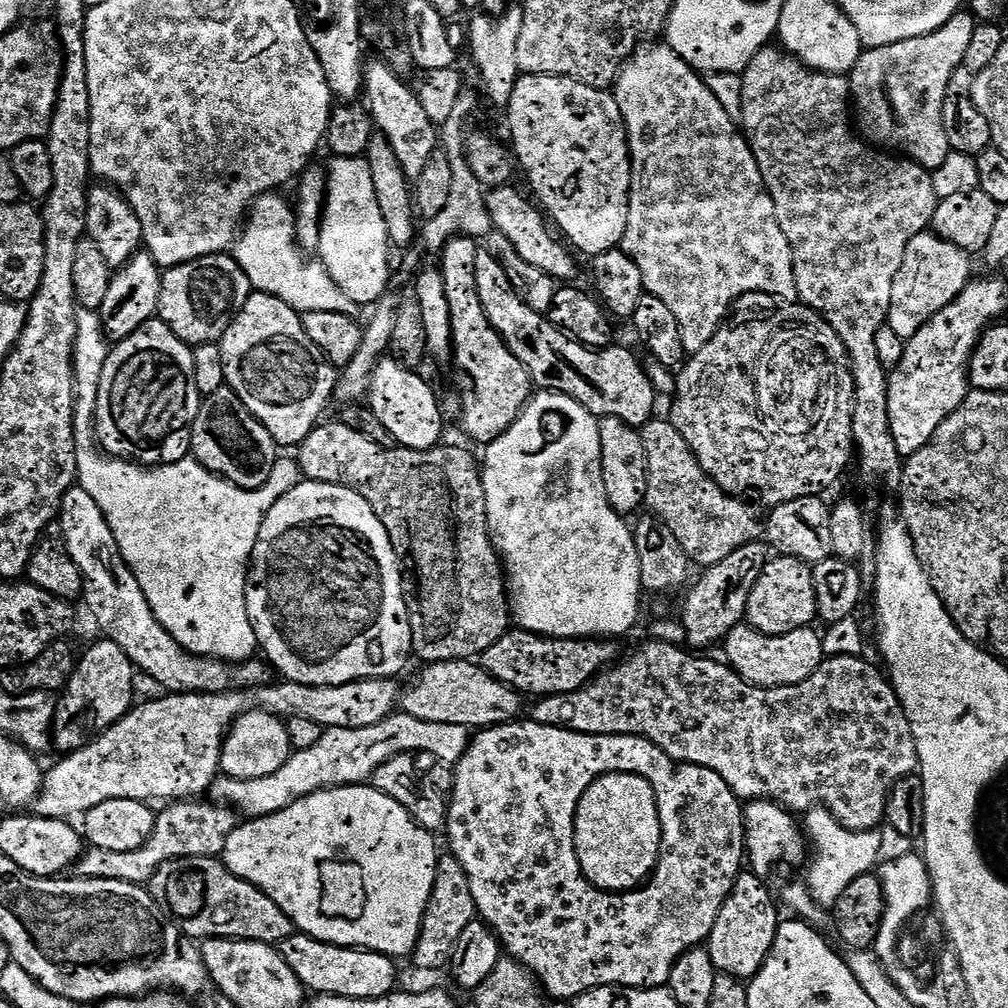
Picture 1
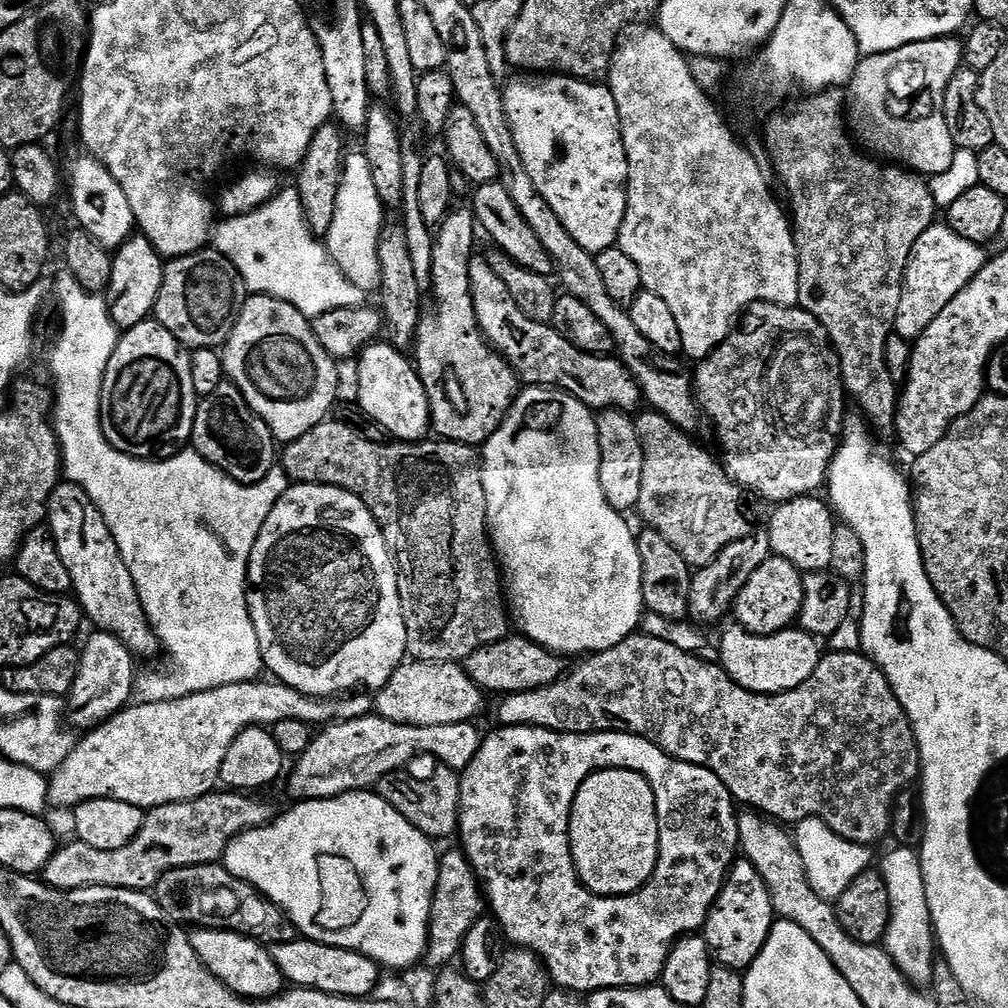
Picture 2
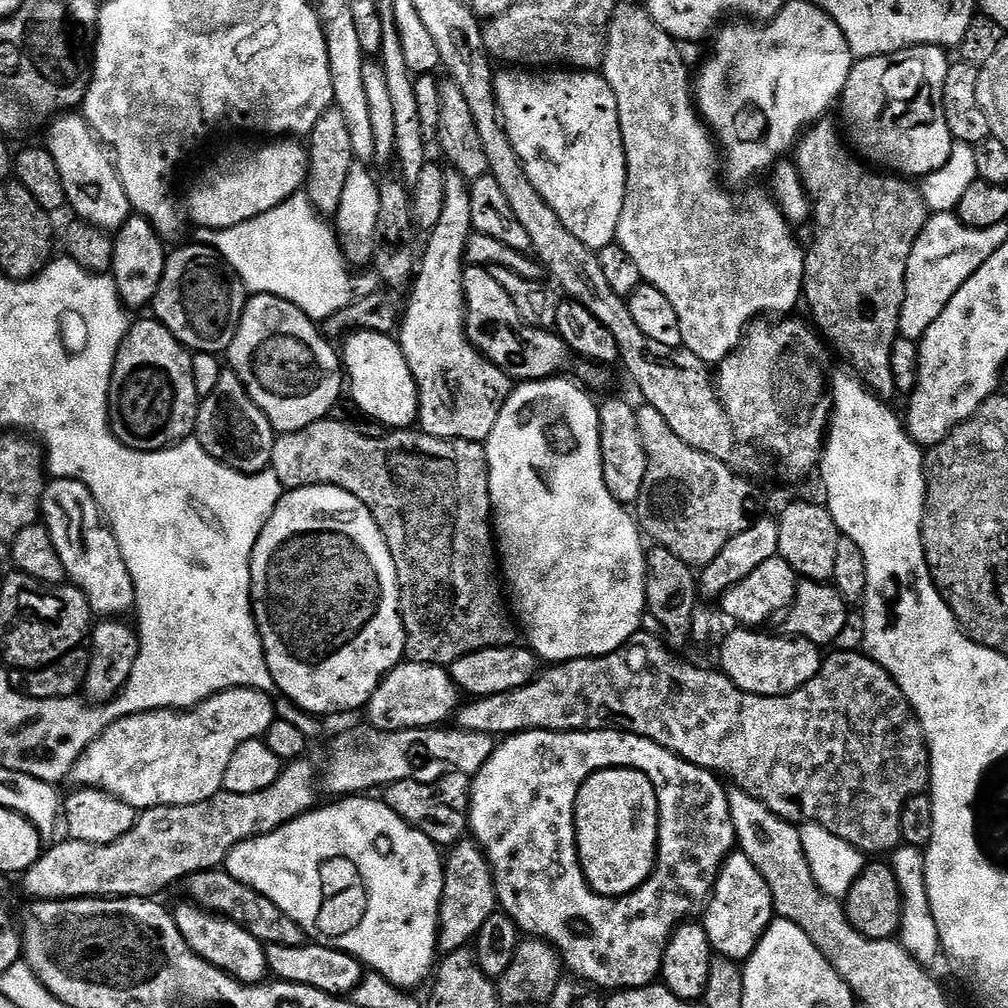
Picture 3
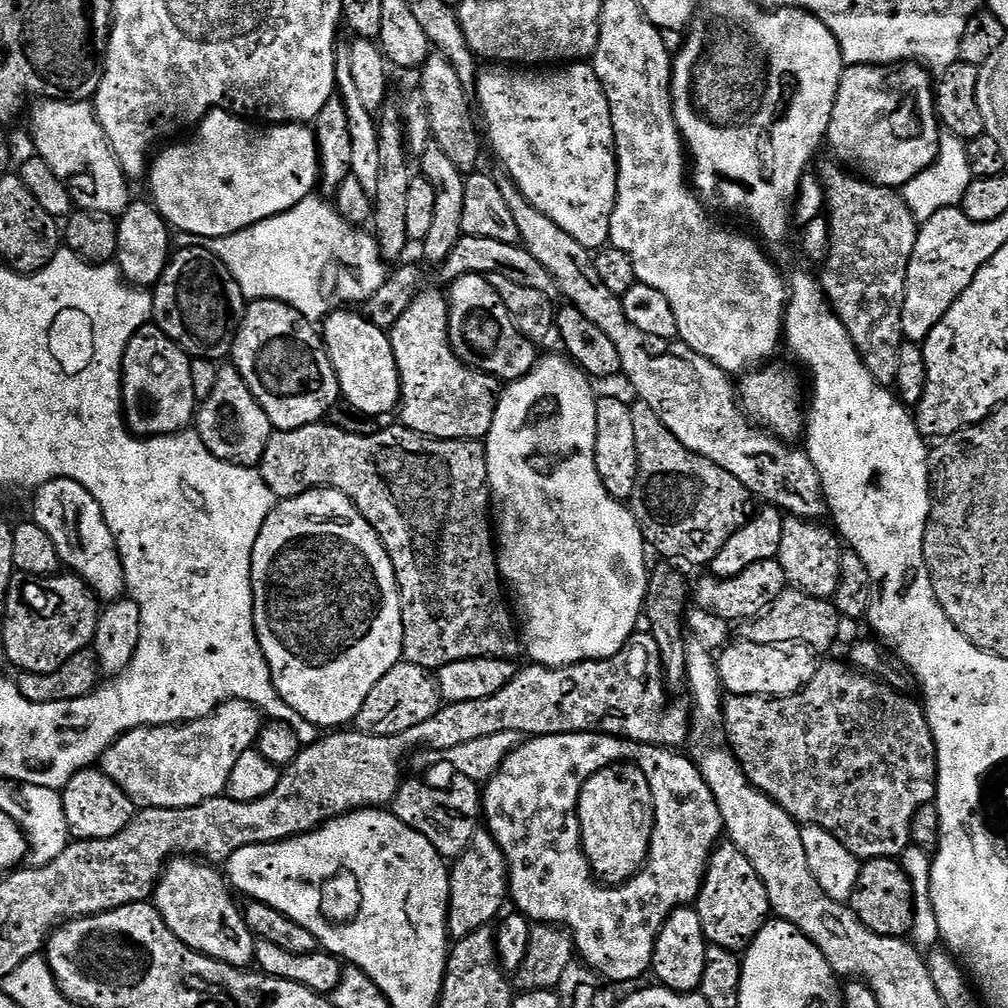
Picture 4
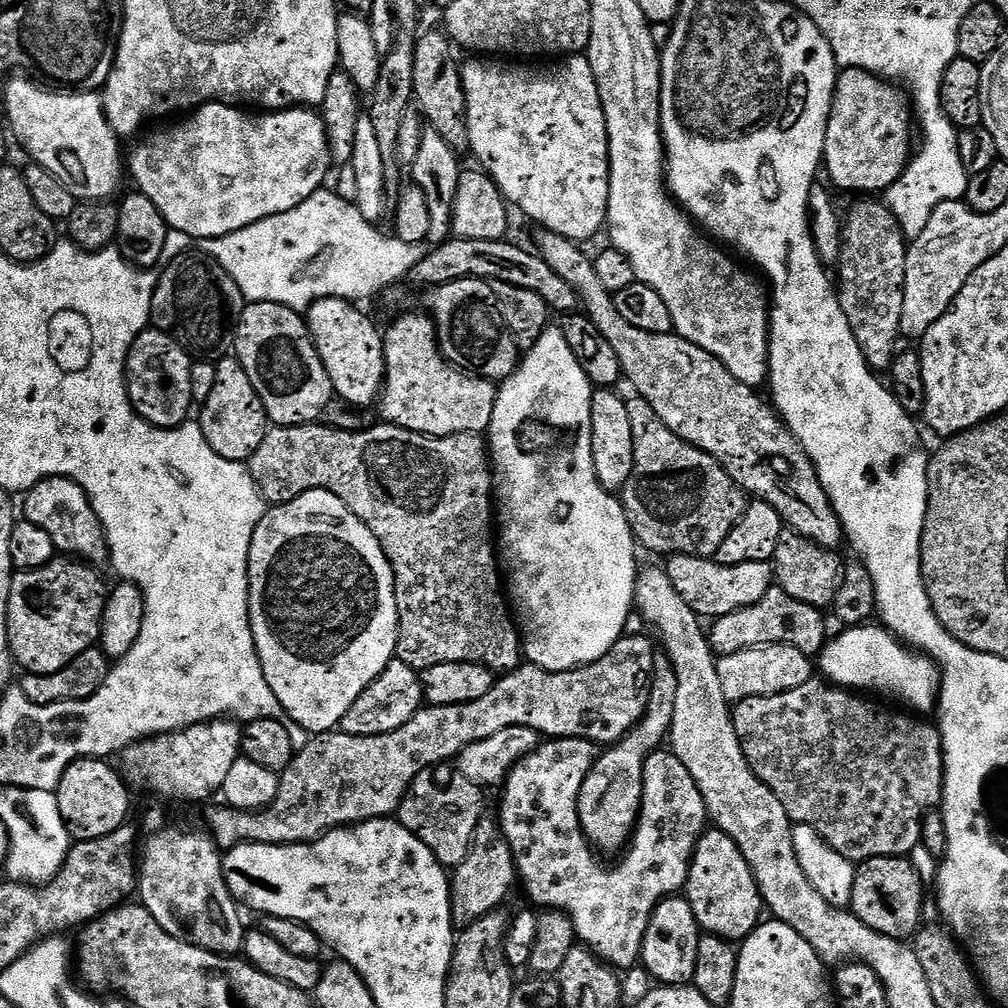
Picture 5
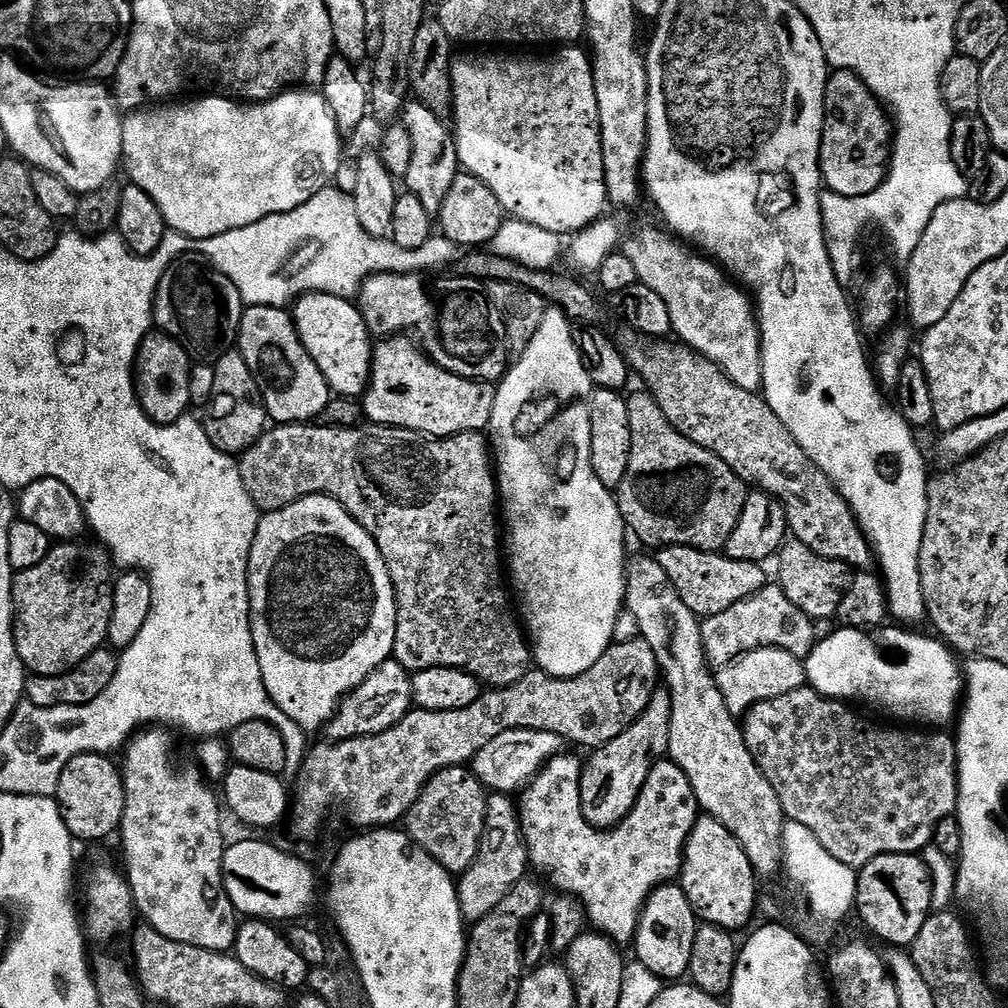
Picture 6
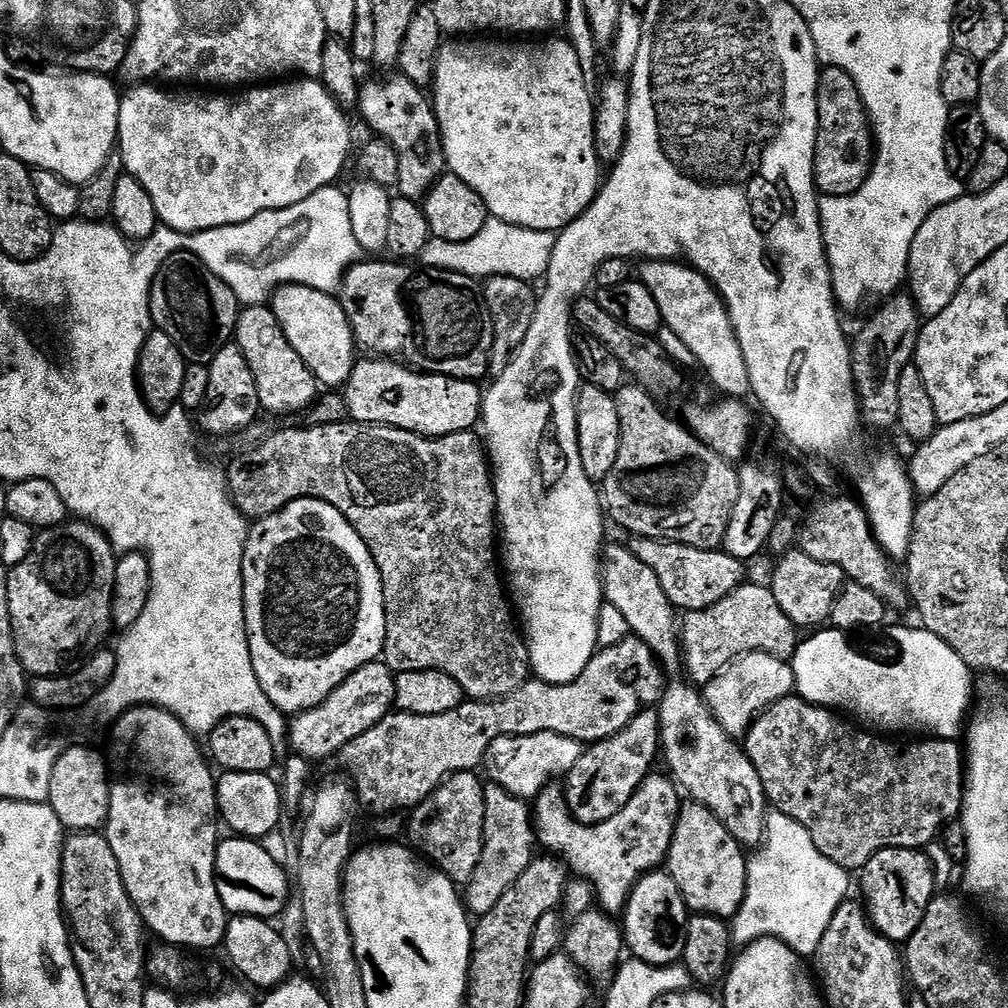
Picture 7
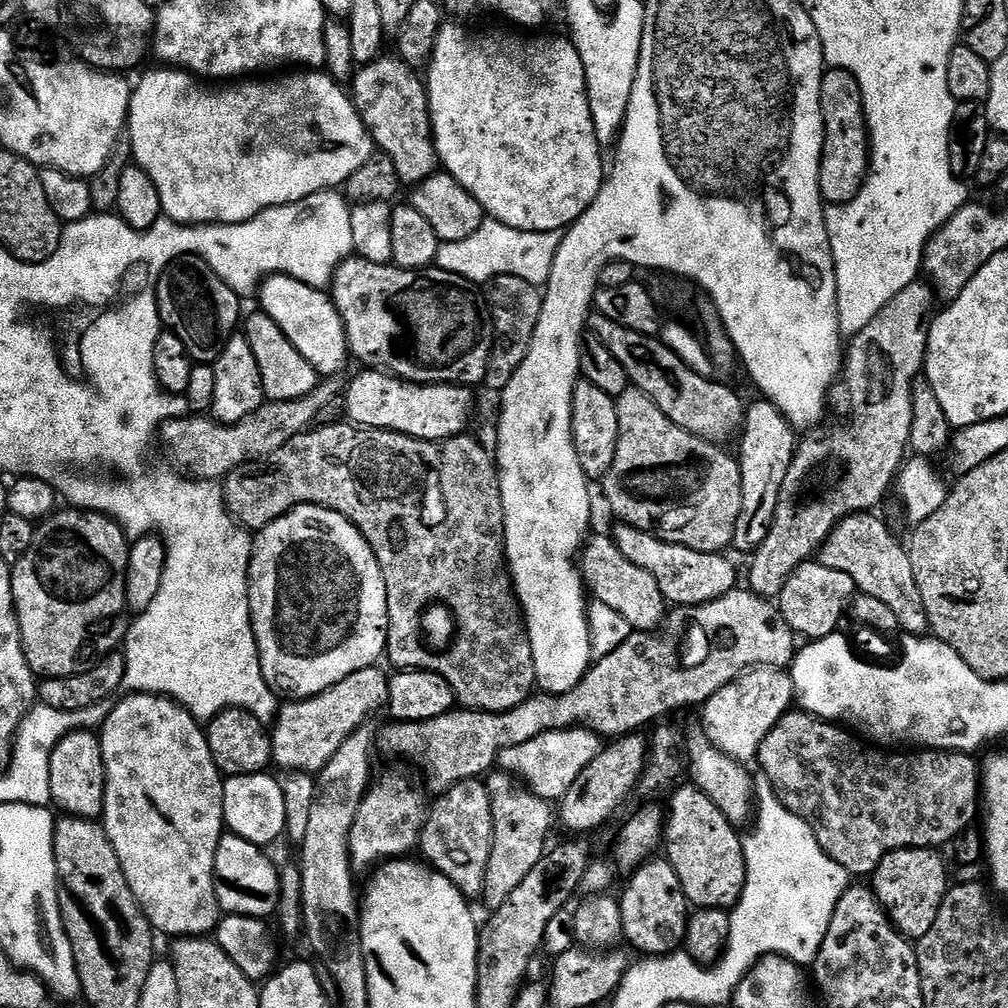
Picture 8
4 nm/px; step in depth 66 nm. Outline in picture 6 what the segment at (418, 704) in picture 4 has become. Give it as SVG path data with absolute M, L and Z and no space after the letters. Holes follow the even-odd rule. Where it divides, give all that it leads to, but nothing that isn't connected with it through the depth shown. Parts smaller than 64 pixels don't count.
M389 658L341 700L339 708L326 725L327 739L335 742L353 740L359 736L376 736L397 724L412 707L412 677L399 662Z

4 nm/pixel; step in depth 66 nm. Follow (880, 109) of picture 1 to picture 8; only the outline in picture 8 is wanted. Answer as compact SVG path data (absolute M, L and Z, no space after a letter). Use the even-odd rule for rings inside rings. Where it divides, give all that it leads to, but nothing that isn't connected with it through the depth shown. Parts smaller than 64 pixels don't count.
M828 68L820 78L820 114L824 120L824 149L820 154L820 199L835 206L850 202L868 174L870 145L855 78L840 68Z

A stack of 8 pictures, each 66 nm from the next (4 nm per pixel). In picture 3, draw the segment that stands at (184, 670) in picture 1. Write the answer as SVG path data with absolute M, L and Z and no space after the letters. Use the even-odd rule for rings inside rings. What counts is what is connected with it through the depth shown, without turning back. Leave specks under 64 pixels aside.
M53 479L44 489L42 501L42 523L50 530L50 538L54 538L54 548L58 550L58 558L62 558L62 566L66 566L68 580L86 594L93 613L100 618L124 618L136 607L136 591L130 578L130 570L126 570L126 562L122 558L122 550L114 538L112 529L108 527L96 499L82 482L77 480Z

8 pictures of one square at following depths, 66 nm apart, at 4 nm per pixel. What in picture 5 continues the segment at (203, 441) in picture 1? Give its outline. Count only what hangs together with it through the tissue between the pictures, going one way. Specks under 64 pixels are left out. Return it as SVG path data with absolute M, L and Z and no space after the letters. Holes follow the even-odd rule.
M220 358L215 365L214 390L210 390L210 398L206 398L199 409L198 423L214 454L227 460L247 462L251 460L254 450L262 446L262 438L266 438L270 431L270 421L262 406L262 398L258 398L258 390L254 390L254 382L250 382L250 374L246 374L240 361Z

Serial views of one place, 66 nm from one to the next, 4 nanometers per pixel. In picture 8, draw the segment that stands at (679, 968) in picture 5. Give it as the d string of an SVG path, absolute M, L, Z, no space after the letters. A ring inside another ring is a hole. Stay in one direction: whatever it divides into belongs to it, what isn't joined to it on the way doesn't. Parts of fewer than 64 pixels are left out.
M649 858L631 873L624 893L619 893L624 940L632 943L645 957L666 956L684 943L690 905L684 896L682 882L666 858Z

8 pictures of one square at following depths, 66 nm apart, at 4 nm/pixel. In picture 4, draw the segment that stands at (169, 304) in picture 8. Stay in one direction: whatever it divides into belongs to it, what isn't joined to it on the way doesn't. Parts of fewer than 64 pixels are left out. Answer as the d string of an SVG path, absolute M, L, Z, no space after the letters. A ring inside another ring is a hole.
M211 247L184 248L178 252L169 259L162 278L154 285L151 319L189 357L223 361L236 341L246 297L238 282L234 282L234 274L230 274Z

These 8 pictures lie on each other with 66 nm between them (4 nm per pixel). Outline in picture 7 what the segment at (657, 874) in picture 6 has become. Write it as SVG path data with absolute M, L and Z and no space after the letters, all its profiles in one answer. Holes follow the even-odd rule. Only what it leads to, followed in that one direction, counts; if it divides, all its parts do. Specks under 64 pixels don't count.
M656 775L647 776L630 802L626 802L614 818L606 818L601 824L578 822L559 783L543 788L534 801L534 827L539 847L563 860L579 879L591 882L599 907L609 914L623 913L632 887L667 861L680 818L682 792L671 775Z

